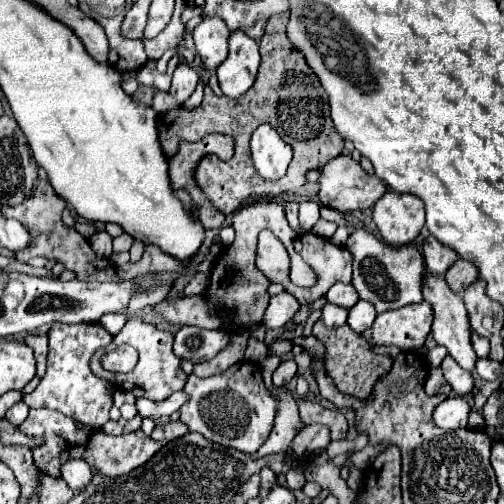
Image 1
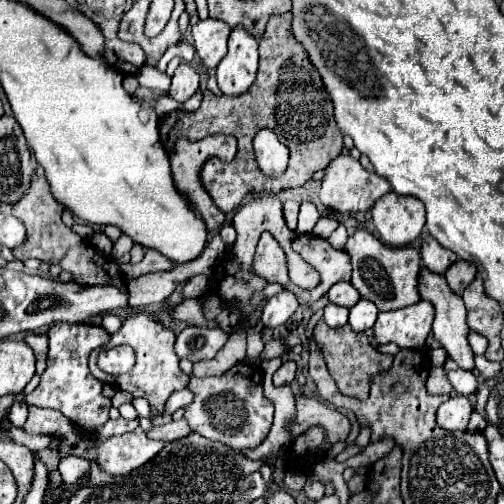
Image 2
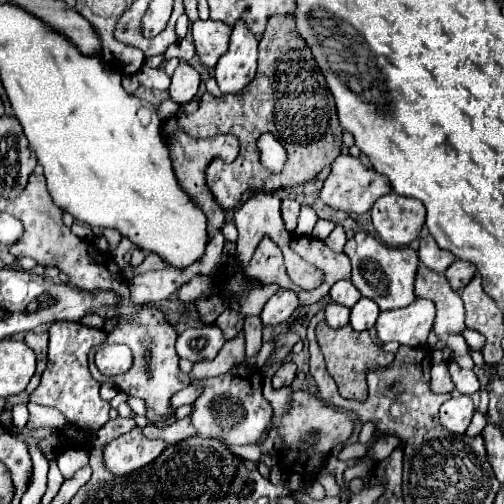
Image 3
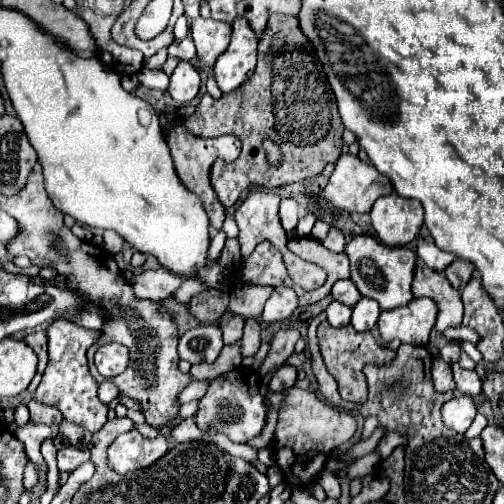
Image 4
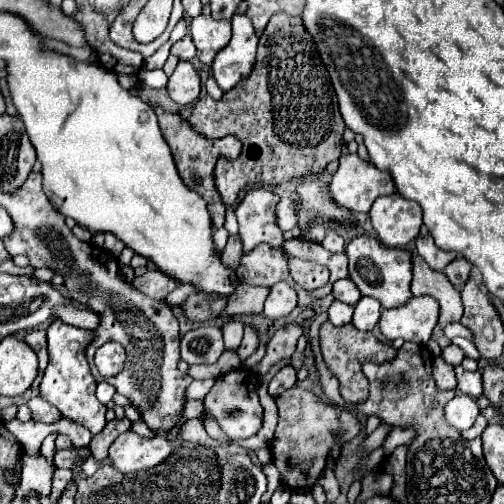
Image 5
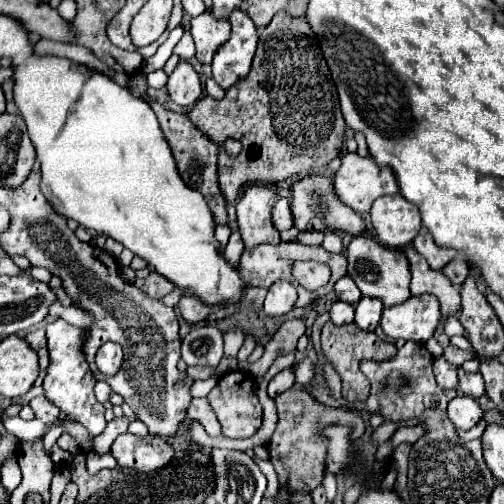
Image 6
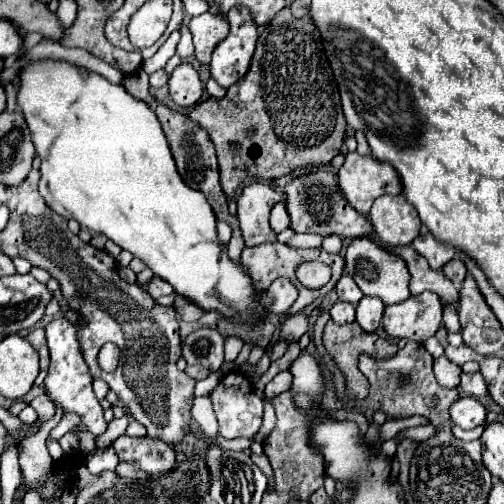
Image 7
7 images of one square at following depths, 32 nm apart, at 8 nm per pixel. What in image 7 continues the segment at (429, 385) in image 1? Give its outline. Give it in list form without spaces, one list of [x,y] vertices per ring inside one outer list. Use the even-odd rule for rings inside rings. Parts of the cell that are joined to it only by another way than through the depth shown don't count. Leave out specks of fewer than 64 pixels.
[[[440,356],[434,360],[434,374],[440,386],[444,388],[458,388],[462,368],[458,364],[452,364],[446,356]]]

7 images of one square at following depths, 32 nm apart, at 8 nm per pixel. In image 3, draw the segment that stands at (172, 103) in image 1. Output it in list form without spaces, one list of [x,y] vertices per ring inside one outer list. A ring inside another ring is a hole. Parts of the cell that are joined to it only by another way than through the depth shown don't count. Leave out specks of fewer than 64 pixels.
[[[170,99],[162,102],[160,108],[157,109],[157,114],[161,120],[165,120],[174,114],[177,114],[179,110],[180,106]]]

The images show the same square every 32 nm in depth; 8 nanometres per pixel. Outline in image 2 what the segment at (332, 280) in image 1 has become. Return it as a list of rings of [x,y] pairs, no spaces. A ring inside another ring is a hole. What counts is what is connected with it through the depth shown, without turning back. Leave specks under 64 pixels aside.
[[[298,234],[292,242],[292,248],[308,262],[312,264],[318,272],[320,272],[320,278],[322,282],[314,288],[314,290],[300,290],[296,288],[290,280],[288,280],[288,274],[284,274],[284,268],[280,266],[274,266],[274,270],[270,270],[270,276],[266,276],[264,272],[264,278],[268,282],[278,282],[282,288],[294,292],[298,296],[298,302],[300,304],[312,304],[316,302],[318,298],[326,296],[326,292],[330,290],[332,284],[336,284],[338,280],[350,280],[350,258],[348,254],[342,250],[334,250],[326,240],[322,238],[316,238],[316,236],[310,236],[310,234]]]

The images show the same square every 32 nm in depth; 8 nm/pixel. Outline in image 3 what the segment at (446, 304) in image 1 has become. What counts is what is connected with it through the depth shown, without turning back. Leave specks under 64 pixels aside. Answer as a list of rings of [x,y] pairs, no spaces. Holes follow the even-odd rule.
[[[424,264],[418,266],[414,292],[418,298],[428,298],[436,304],[436,322],[434,332],[436,336],[446,342],[454,350],[454,360],[460,364],[460,368],[474,368],[474,362],[466,350],[466,340],[458,334],[464,330],[464,304],[456,290],[450,288],[444,274],[432,272],[430,268],[424,268]]]

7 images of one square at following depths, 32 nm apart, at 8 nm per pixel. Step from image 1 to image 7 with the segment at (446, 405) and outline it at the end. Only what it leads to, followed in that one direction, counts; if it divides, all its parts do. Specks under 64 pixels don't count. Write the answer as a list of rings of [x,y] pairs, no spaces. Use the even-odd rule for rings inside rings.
[[[470,396],[458,398],[456,404],[452,404],[452,408],[450,408],[452,422],[464,430],[472,430],[476,426],[486,424],[486,414],[488,414],[486,406],[480,400],[470,398]]]

